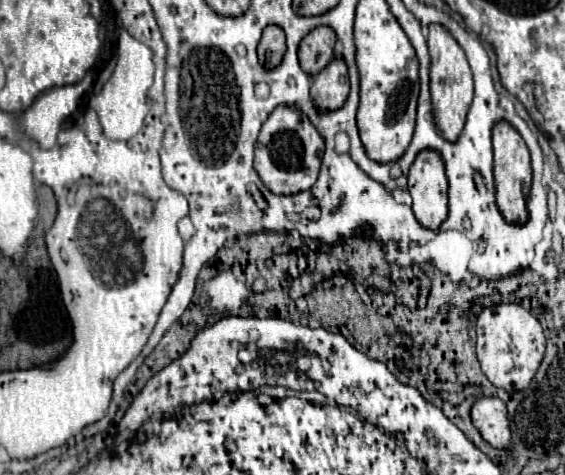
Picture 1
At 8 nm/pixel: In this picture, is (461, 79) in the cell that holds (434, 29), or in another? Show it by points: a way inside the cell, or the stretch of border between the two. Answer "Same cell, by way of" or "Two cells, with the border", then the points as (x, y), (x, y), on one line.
Same cell, by way of (447, 56)

